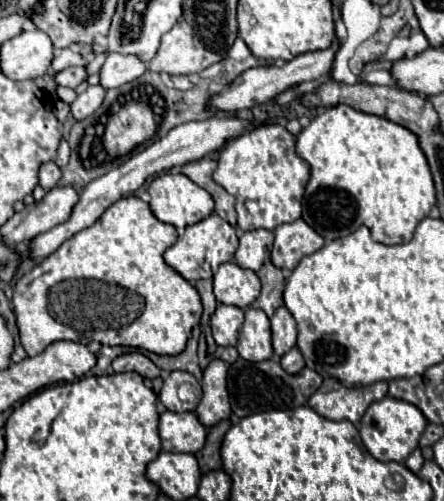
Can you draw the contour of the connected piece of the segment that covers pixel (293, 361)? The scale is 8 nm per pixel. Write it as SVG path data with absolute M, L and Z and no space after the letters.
M293 347L289 353L285 353L281 359L279 359L281 367L287 371L287 373L299 373L303 367L305 367L305 361L303 361L303 355L297 347Z

